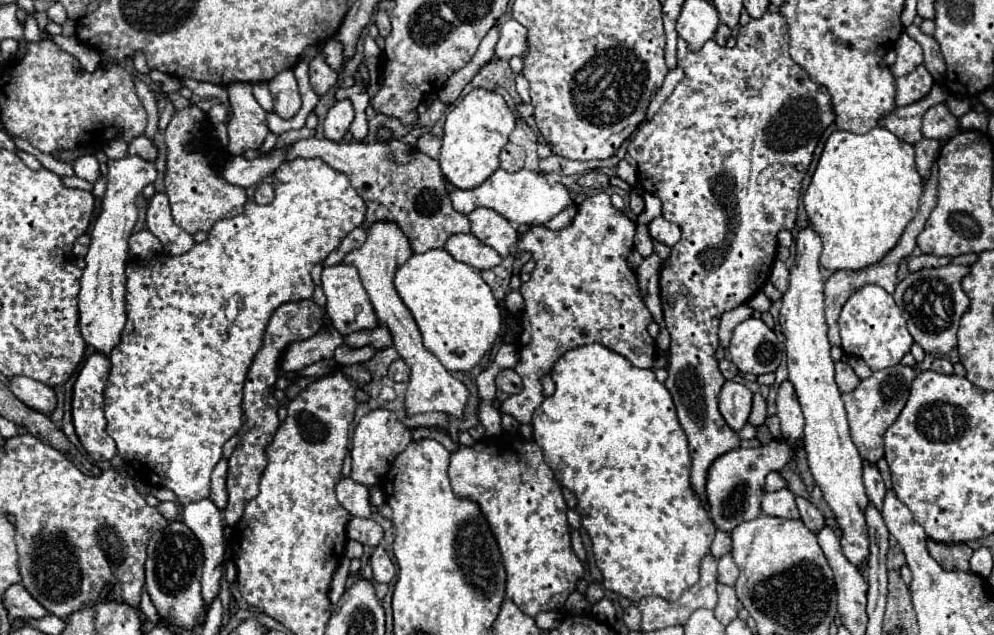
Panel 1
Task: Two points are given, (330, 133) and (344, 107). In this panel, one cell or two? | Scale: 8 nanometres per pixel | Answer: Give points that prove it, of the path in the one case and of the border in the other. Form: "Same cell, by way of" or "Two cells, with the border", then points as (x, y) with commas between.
Same cell, by way of (329, 129)

